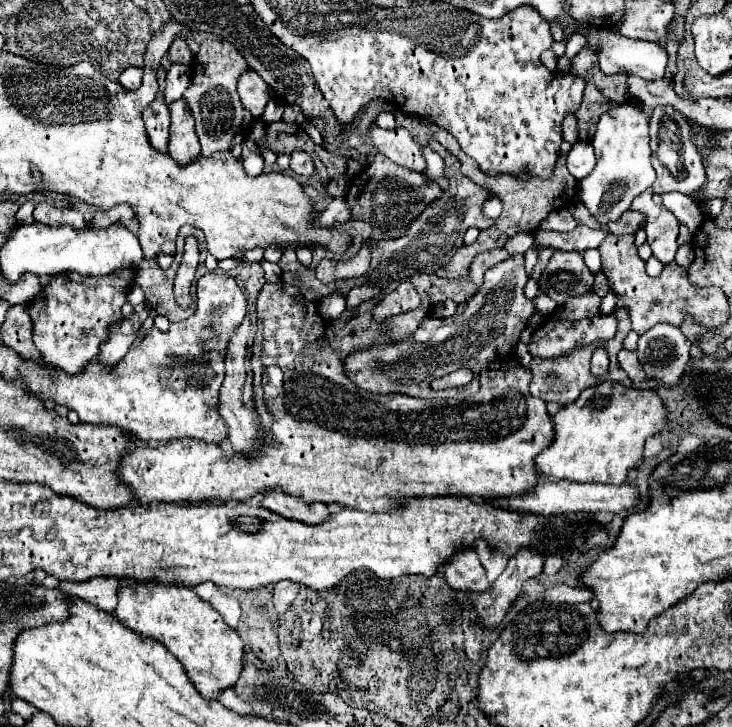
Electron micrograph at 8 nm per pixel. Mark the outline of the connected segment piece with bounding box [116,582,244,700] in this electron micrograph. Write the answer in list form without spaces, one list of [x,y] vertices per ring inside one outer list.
[[[134,582],[134,586],[122,586],[118,592],[116,618],[140,636],[164,644],[184,664],[190,680],[206,700],[216,700],[220,692],[232,688],[240,678],[244,656],[240,636],[208,602],[200,600],[192,588],[160,582]]]

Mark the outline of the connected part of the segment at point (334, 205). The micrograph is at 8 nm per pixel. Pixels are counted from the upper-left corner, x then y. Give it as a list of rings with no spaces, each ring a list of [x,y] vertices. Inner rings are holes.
[[[334,198],[330,206],[316,216],[316,226],[332,226],[336,222],[350,222],[352,210],[348,208],[344,198]]]

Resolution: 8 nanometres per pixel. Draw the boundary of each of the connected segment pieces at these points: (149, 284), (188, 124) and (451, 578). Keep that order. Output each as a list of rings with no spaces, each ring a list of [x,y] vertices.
[[[140,264],[136,268],[136,280],[134,282],[140,284],[140,288],[144,290],[144,296],[146,296],[146,304],[152,310],[156,310],[156,314],[164,314],[170,322],[180,322],[180,320],[192,316],[194,314],[194,308],[192,306],[190,308],[180,308],[176,304],[176,298],[170,292],[170,270],[172,270],[172,266],[168,270],[146,270],[146,264]]]
[[[178,100],[170,106],[170,156],[180,164],[190,164],[200,156],[200,142],[194,132],[194,120],[188,104]]]
[[[462,550],[452,556],[444,564],[444,578],[454,590],[466,590],[466,592],[488,592],[490,582],[486,578],[486,570],[480,564],[476,552]]]

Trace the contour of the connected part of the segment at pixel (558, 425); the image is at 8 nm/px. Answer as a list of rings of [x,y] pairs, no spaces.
[[[602,382],[598,386],[592,386],[580,394],[580,398],[568,406],[564,406],[554,416],[554,442],[550,448],[546,448],[542,454],[536,456],[536,468],[540,474],[550,478],[568,478],[576,482],[602,482],[602,484],[622,484],[628,478],[628,472],[632,468],[638,468],[644,460],[644,442],[648,436],[654,436],[662,432],[666,426],[666,406],[658,398],[656,390],[644,388],[626,388],[618,382]]]

